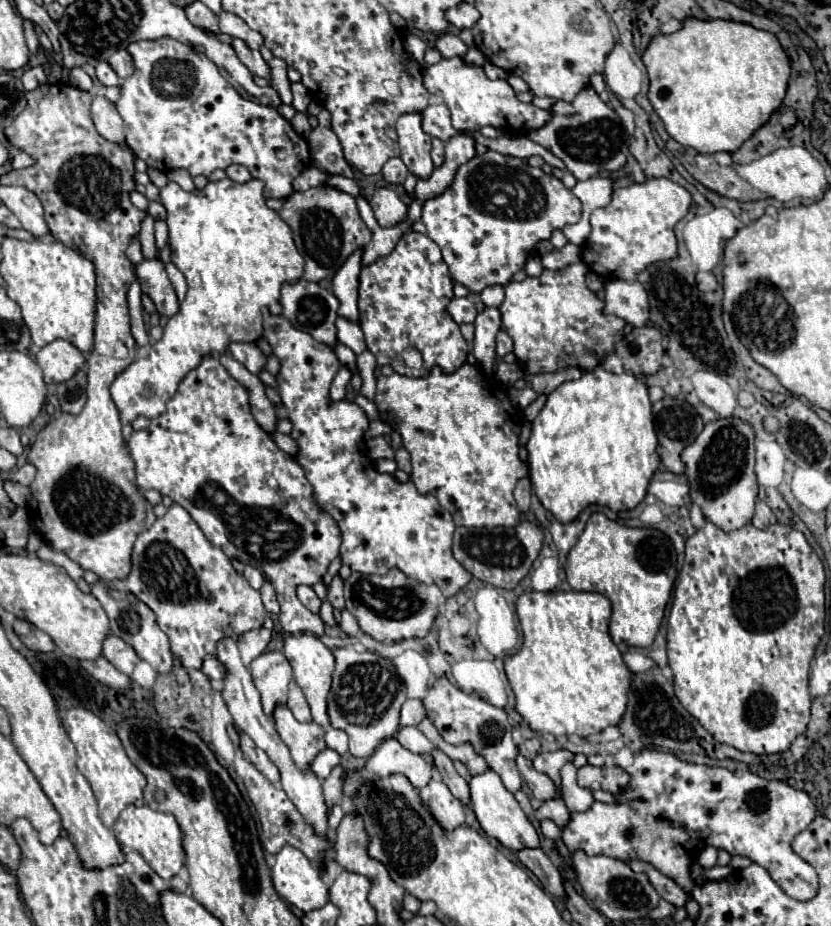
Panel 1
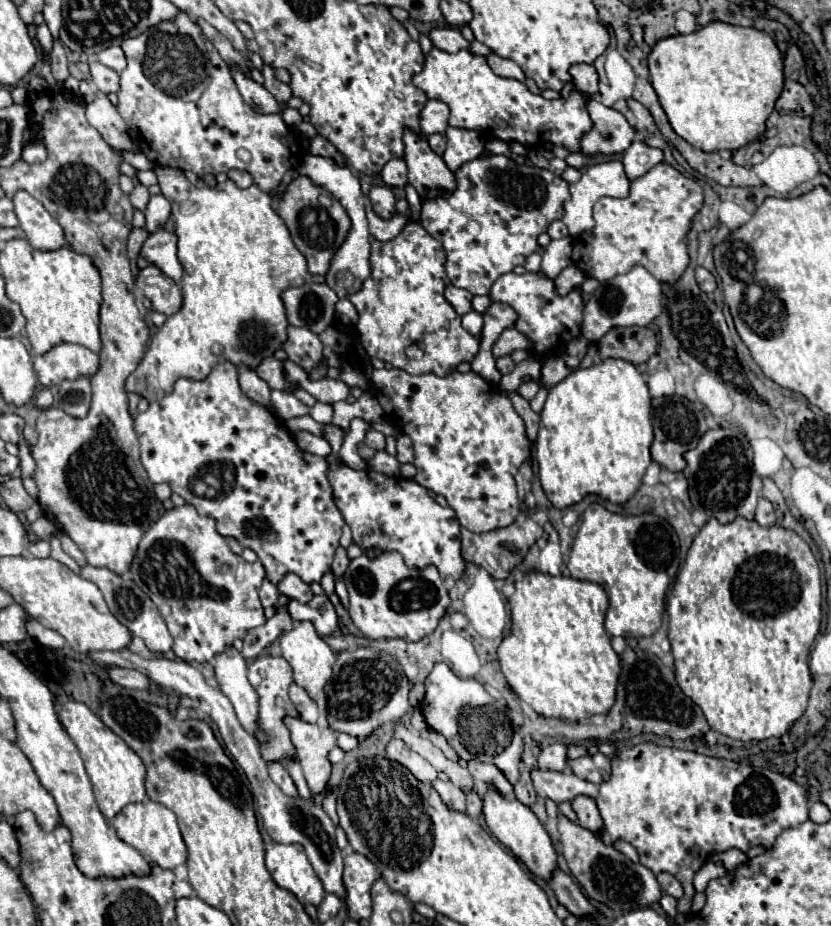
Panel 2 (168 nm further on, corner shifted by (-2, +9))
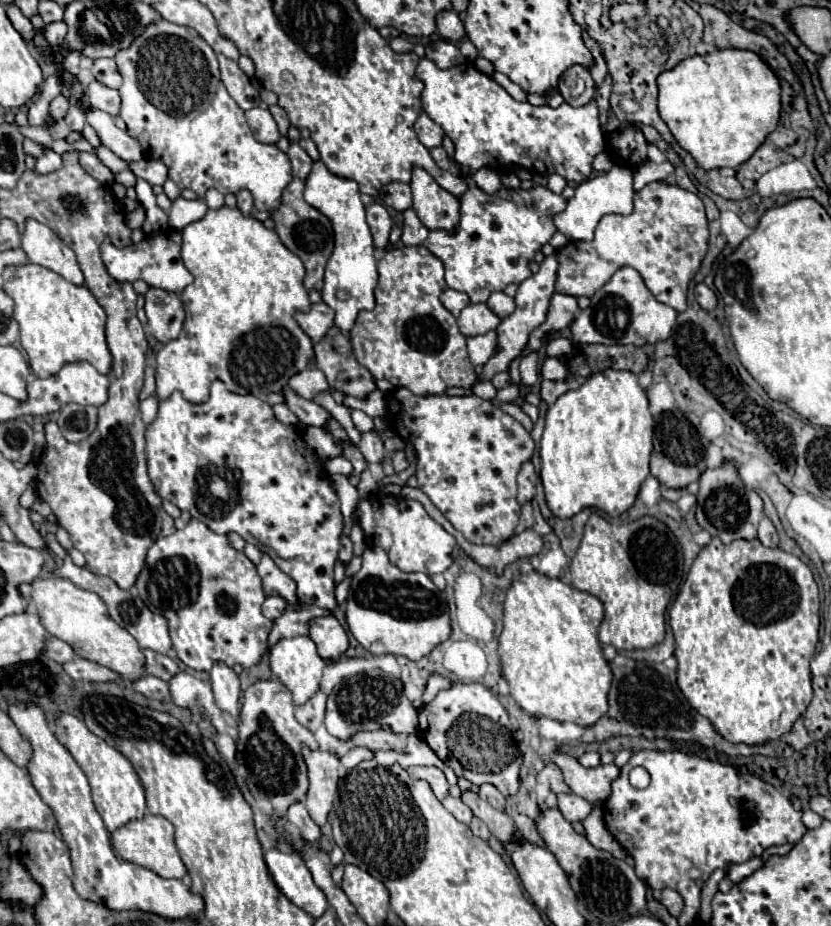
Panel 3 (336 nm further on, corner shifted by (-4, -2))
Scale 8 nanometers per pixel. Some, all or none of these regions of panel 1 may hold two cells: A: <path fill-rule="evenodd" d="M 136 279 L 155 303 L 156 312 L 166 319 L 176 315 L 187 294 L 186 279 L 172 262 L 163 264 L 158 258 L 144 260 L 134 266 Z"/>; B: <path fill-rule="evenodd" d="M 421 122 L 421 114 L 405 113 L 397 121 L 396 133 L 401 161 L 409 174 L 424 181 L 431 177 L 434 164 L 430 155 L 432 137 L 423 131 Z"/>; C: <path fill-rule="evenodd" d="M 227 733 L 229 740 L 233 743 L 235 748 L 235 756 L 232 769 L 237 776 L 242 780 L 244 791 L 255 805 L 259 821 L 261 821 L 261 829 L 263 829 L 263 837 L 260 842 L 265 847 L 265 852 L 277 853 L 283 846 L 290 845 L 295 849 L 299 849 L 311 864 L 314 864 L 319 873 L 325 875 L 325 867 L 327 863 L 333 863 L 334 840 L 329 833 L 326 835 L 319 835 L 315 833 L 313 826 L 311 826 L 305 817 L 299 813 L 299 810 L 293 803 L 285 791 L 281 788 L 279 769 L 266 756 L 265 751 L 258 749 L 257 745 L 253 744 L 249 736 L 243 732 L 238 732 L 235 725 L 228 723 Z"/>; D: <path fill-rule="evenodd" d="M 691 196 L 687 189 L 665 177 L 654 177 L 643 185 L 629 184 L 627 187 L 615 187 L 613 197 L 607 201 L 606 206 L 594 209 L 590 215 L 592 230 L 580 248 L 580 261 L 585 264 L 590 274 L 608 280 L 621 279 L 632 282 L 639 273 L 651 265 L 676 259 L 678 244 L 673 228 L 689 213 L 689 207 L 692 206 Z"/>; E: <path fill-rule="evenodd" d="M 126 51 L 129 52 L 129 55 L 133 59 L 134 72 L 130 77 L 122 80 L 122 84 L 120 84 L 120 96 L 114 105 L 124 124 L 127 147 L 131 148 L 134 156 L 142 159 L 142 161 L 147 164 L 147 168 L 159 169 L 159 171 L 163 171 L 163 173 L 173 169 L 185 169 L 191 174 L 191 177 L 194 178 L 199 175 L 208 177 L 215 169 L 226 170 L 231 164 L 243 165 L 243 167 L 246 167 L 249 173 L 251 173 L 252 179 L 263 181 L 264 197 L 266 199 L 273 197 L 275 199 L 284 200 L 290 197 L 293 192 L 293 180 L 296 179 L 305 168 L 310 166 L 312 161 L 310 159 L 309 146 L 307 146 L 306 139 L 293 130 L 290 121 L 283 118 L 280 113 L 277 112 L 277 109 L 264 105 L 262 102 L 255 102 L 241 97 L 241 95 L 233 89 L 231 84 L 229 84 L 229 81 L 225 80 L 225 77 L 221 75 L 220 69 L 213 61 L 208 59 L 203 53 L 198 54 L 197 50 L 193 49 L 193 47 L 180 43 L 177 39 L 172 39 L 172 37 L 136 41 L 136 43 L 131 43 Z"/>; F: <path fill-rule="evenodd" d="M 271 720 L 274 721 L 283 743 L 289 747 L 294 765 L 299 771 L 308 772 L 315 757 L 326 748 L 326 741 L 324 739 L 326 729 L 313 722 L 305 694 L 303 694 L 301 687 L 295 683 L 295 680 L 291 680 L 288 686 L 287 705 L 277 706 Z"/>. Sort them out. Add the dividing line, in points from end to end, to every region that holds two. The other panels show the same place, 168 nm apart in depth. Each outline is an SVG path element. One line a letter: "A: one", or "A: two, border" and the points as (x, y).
A: two, border (164, 264), (164, 271), (168, 281), (180, 301)
B: one
C: two, border (240, 732), (239, 746), (243, 755), (271, 782), (278, 783)
D: one
E: one
F: two, border (285, 706), (300, 722), (311, 720)

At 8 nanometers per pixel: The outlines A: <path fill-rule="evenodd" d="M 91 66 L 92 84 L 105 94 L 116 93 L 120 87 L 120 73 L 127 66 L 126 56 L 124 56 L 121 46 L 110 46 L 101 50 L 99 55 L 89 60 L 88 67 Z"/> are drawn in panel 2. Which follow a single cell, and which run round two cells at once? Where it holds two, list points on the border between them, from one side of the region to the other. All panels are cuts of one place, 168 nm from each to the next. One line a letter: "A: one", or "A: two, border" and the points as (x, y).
A: two, border (95, 57), (100, 63), (104, 63), (119, 73)

